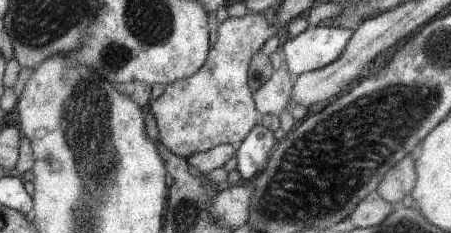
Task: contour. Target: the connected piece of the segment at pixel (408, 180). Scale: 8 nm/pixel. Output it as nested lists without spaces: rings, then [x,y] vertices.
[[[418,149],[412,152],[402,162],[395,164],[386,173],[385,179],[376,189],[379,196],[391,204],[400,205],[405,196],[413,191],[417,179],[415,160],[420,155]]]

